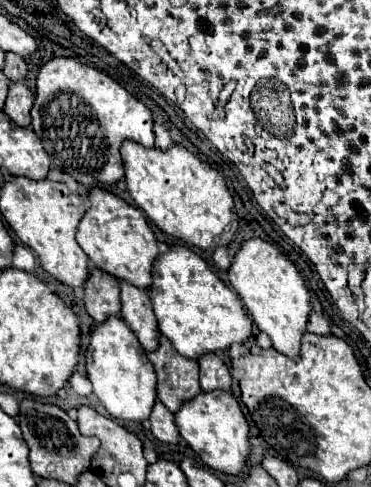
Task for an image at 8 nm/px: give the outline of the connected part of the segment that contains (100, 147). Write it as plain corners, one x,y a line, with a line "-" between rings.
51,58
37,74
35,104
31,110
31,124
35,134
41,138
43,148
51,156
51,164
59,170
69,172
77,182
85,186
113,186
123,176
123,164
119,146
123,140
135,140
143,146
155,146
153,142
153,118
151,110
129,94
105,72
77,62
75,58

